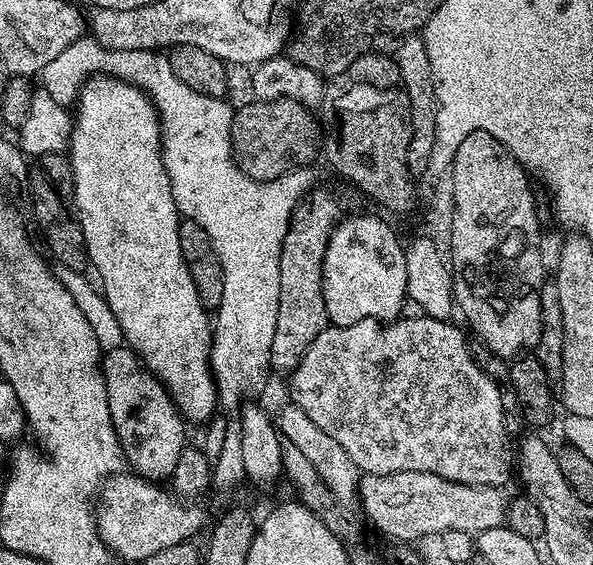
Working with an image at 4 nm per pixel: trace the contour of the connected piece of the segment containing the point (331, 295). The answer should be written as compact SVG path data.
M361 213L358 217L346 216L333 226L333 234L327 243L327 251L321 266L321 286L329 321L335 325L350 325L363 319L388 323L401 317L401 305L407 298L407 263L402 242L397 242L397 233L385 221Z

